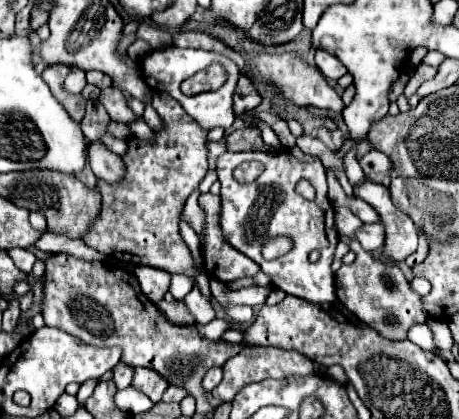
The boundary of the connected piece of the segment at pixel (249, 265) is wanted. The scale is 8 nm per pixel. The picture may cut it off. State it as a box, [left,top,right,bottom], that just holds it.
[198,193,260,283]

